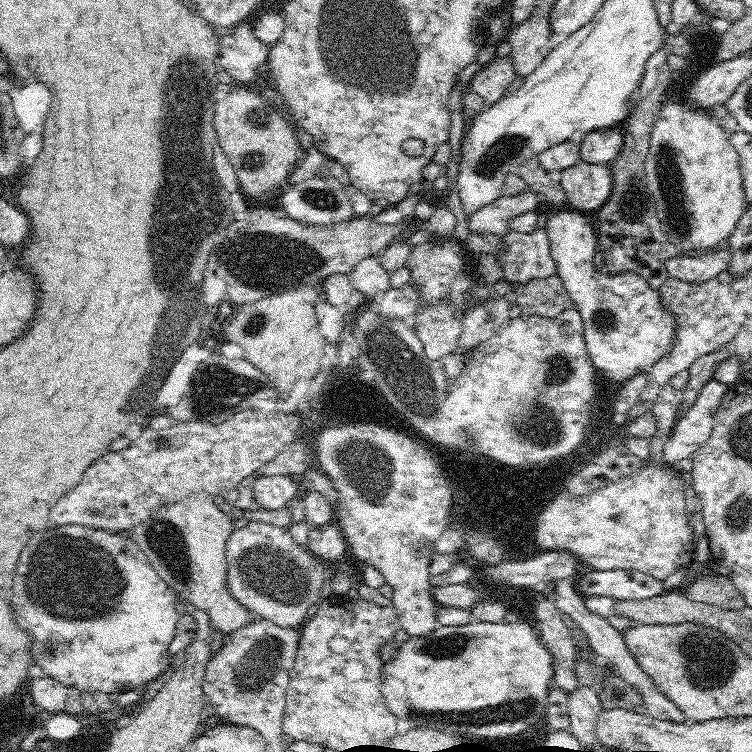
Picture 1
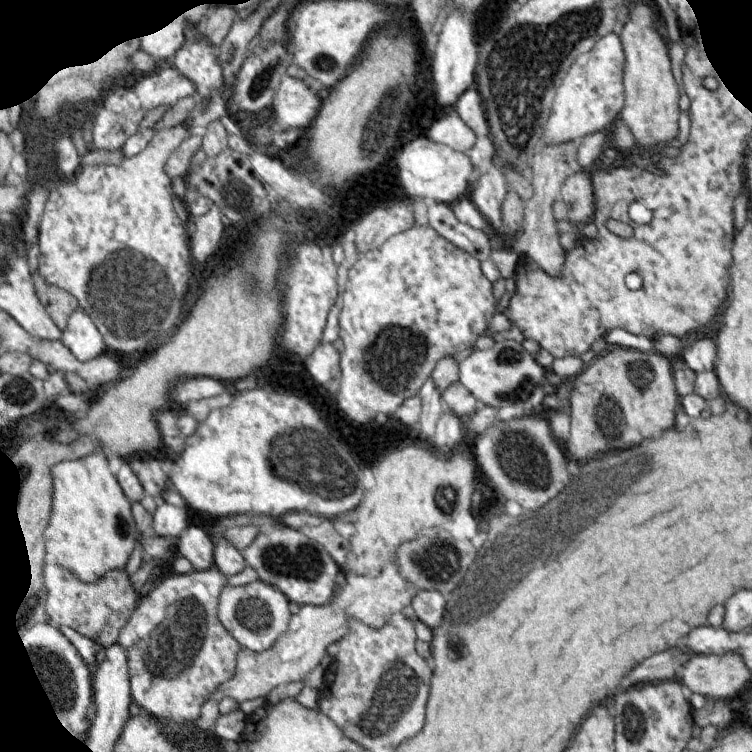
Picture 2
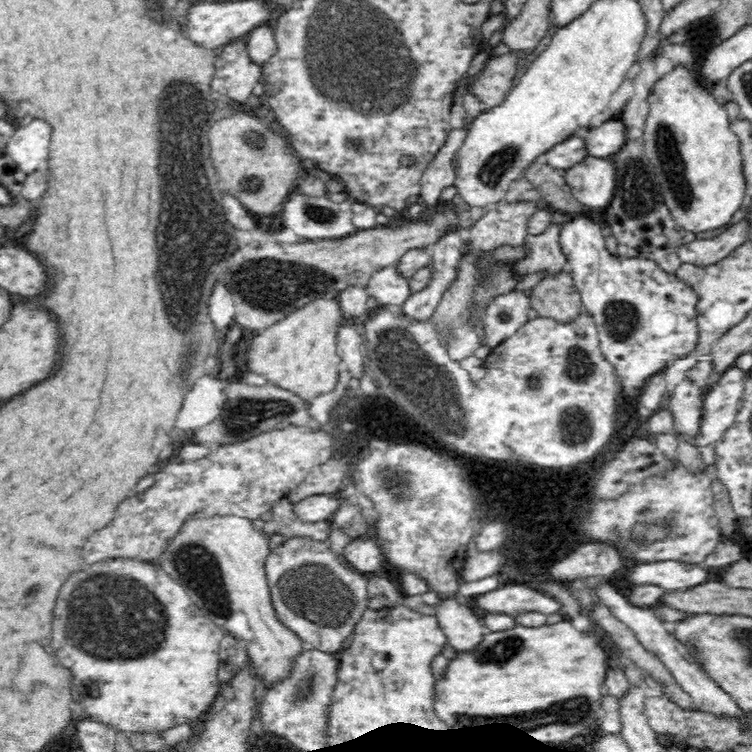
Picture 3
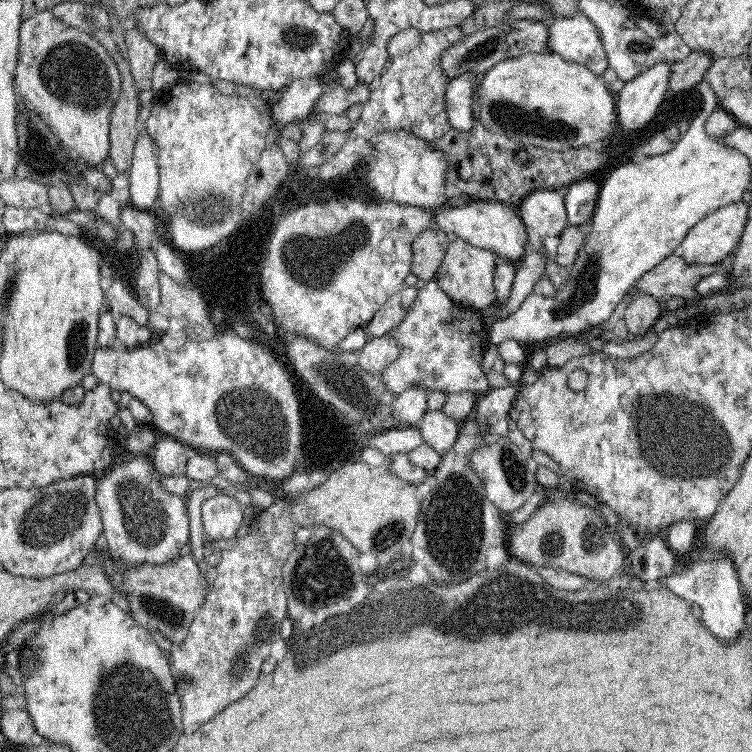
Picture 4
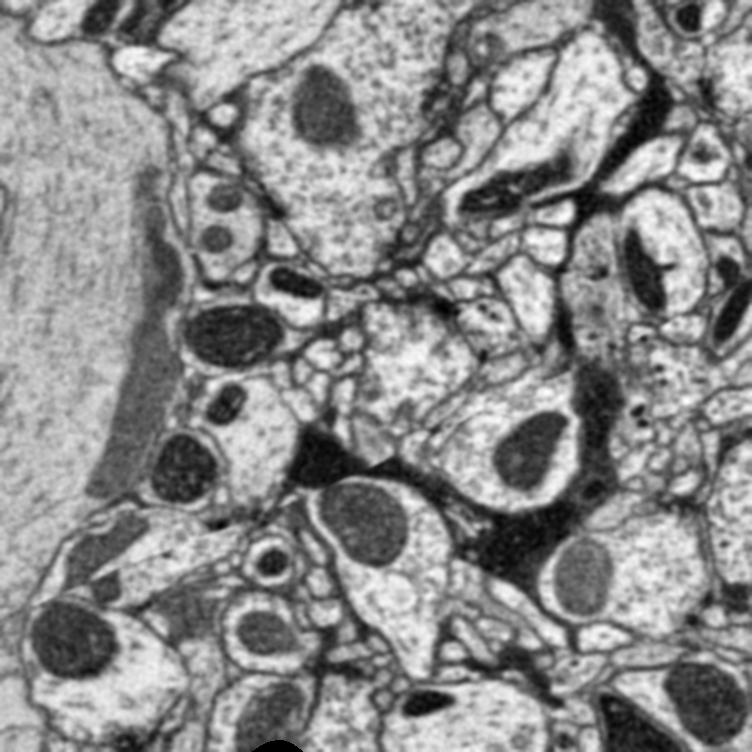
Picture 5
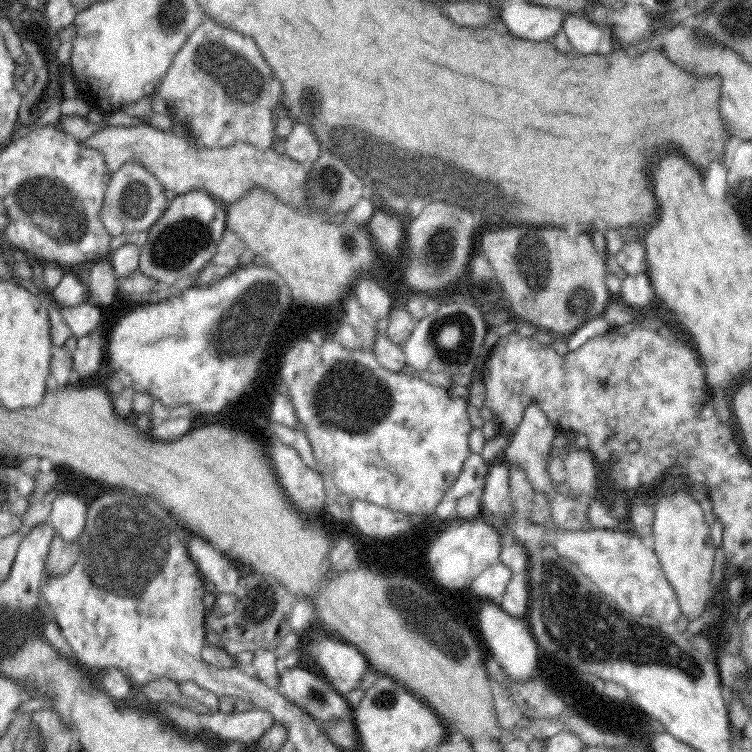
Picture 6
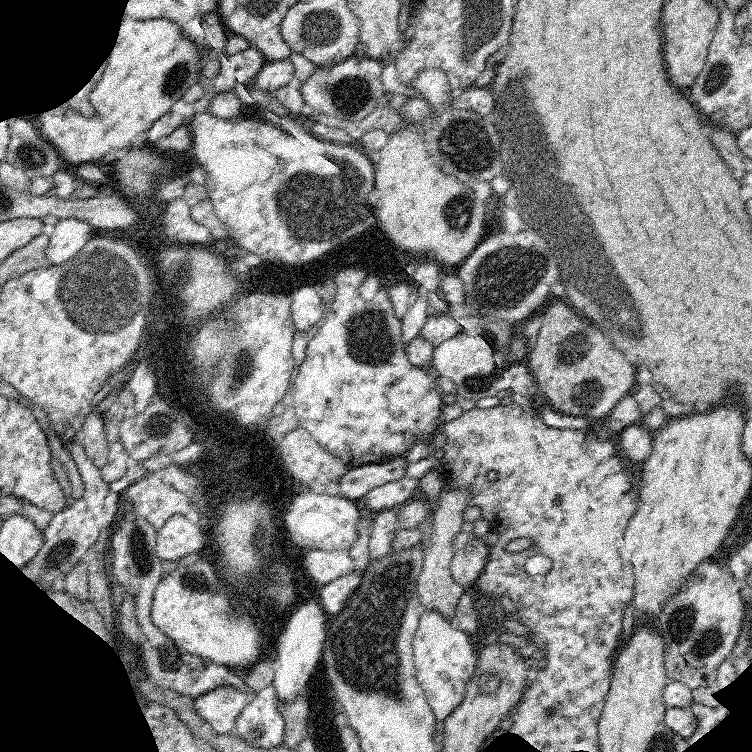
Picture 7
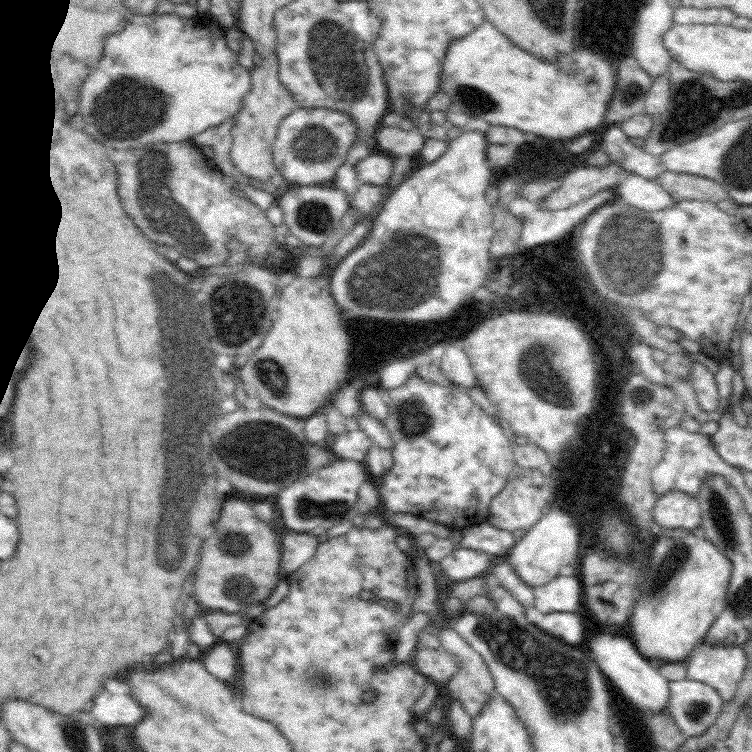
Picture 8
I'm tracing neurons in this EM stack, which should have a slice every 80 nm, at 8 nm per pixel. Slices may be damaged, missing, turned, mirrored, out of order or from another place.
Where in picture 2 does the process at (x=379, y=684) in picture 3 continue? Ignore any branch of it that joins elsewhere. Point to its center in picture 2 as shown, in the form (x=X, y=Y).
(x=98, y=609)

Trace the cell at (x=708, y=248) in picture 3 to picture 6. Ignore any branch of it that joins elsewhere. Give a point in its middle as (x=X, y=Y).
(x=341, y=665)

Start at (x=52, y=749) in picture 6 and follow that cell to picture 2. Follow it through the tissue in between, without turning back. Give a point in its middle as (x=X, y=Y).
(x=0, y=149)

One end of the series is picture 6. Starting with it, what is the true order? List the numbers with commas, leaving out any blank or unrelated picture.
6, 2, 7, 8, 5, 4, 1, 3

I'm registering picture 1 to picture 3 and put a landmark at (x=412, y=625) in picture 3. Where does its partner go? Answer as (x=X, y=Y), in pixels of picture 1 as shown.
(x=369, y=611)

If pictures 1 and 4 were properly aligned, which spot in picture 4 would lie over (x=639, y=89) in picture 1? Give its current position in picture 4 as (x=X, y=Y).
(x=642, y=165)

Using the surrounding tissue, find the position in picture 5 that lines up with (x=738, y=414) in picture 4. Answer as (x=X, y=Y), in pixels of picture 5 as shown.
(x=345, y=52)

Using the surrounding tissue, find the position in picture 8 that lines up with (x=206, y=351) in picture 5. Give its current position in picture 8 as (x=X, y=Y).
(x=240, y=433)

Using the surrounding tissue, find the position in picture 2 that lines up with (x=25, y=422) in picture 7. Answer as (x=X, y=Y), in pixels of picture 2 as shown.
(x=116, y=146)

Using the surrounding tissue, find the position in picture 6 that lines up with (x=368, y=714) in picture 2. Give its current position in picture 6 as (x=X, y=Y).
(x=205, y=68)

